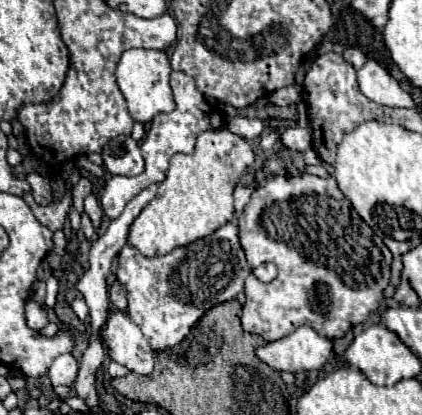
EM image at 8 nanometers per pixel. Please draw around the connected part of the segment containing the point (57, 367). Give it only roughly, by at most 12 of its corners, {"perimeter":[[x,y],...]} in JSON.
{"perimeter":[[72,353],[58,355],[46,375],[54,387],[72,385],[78,361]]}

